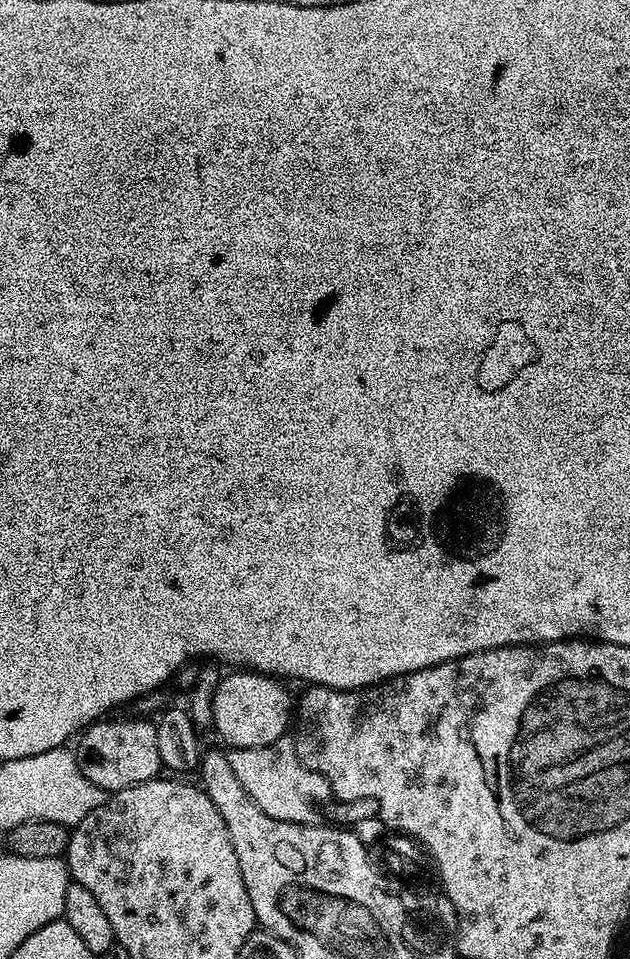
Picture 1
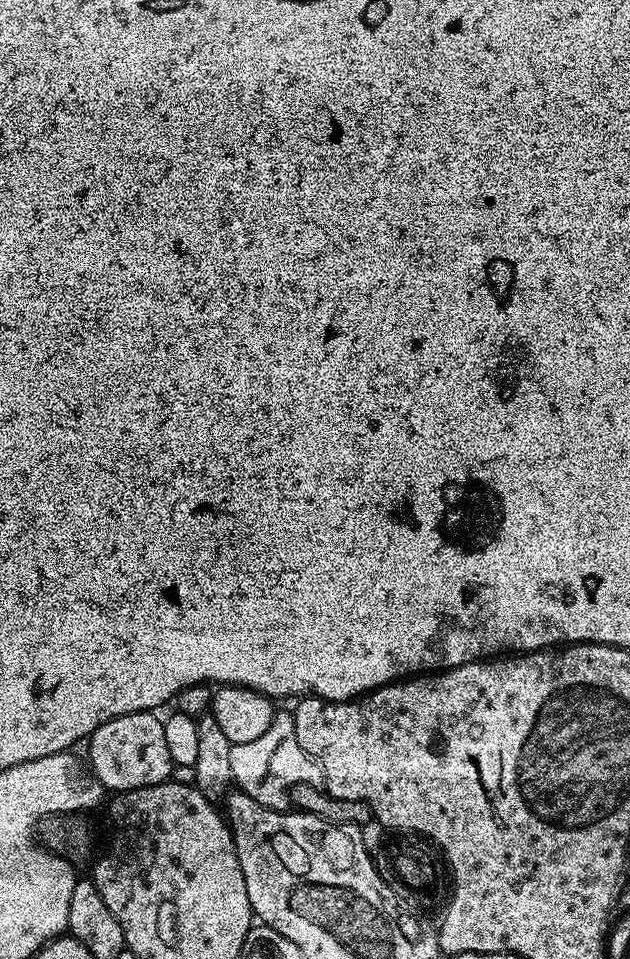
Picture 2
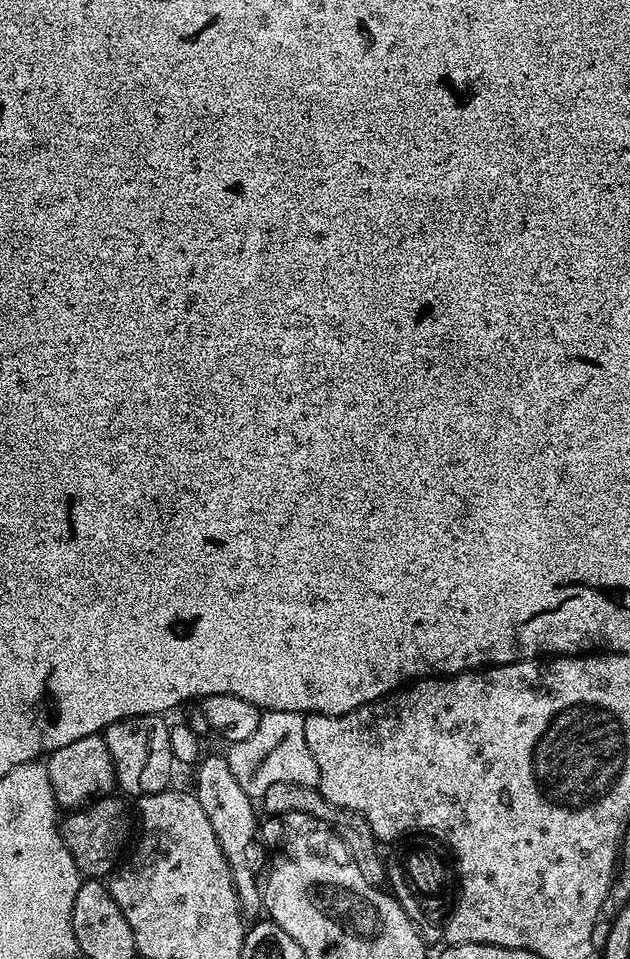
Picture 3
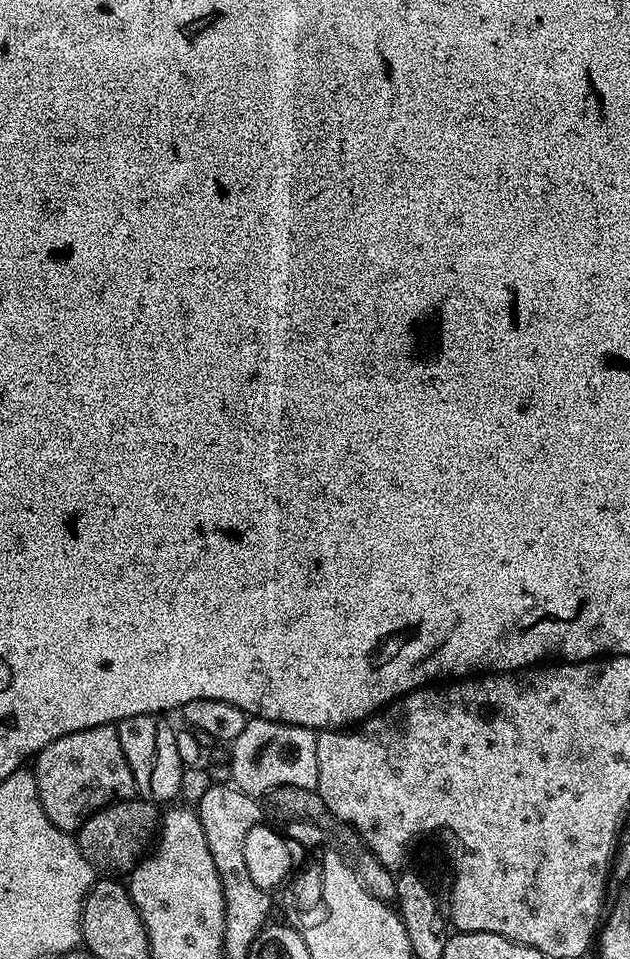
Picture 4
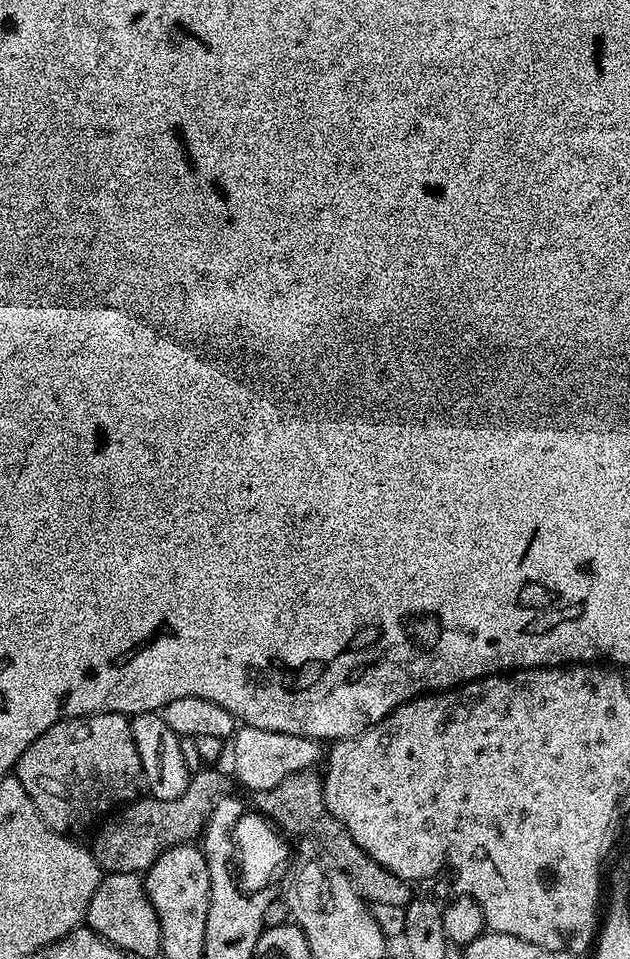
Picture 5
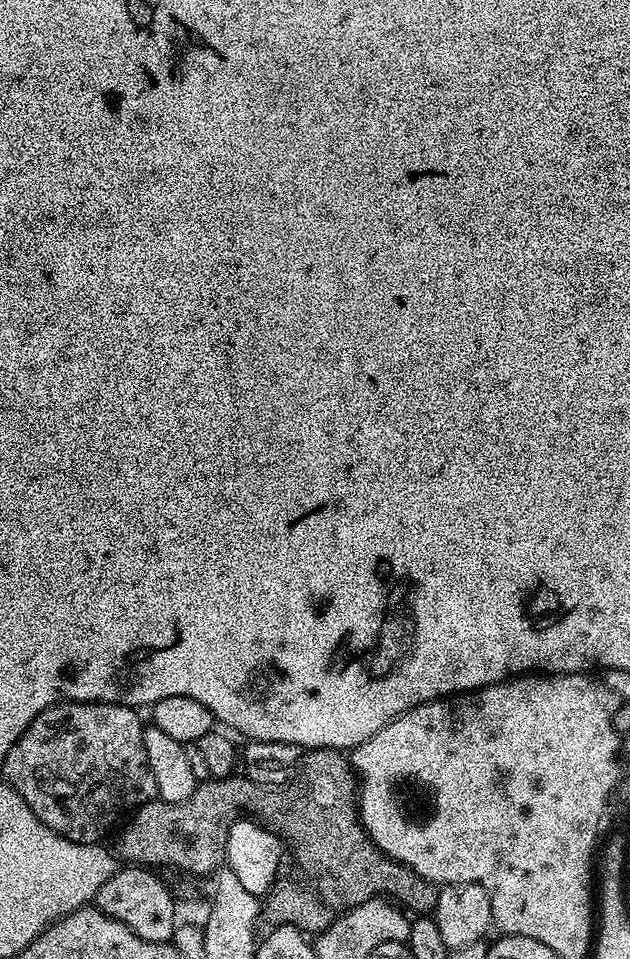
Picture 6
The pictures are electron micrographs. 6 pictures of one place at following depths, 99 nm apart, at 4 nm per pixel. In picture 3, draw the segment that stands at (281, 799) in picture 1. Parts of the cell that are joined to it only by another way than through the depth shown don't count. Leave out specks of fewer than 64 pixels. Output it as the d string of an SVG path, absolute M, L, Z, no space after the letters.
M274 710L264 712L250 738L242 738L242 742L228 744L226 748L228 765L238 786L246 790L253 798L262 798L270 786L277 782L297 784L307 788L316 788L320 782L320 767L314 762L314 754L310 754L310 746L306 746L306 726L304 716L290 710Z

